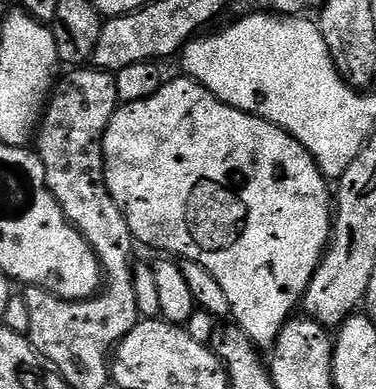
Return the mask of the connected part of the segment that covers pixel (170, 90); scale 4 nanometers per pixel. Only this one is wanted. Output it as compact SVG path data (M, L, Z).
M190 76L182 77L183 78L175 78L172 82L170 82L170 80L164 81L163 87L157 92L153 92L153 96L149 96L145 100L137 100L136 102L120 105L115 115L111 117L111 123L107 125L107 131L103 137L103 175L107 181L107 187L113 196L113 200L121 208L121 212L125 216L125 220L131 229L131 237L135 239L136 243L143 245L144 242L145 245L152 246L155 250L163 250L159 252L162 252L164 255L174 256L179 260L186 259L186 261L196 262L204 266L204 268L217 279L217 284L221 284L221 288L225 288L225 296L229 296L229 304L231 305L230 317L233 319L234 325L240 326L245 332L245 336L249 336L249 340L253 340L255 346L260 348L274 347L275 338L283 331L284 324L292 317L293 311L291 311L291 309L293 309L294 306L296 309L296 307L302 303L303 294L309 288L309 280L314 276L315 269L319 267L319 261L323 259L324 254L326 254L329 249L329 243L331 241L331 223L333 221L332 187L327 187L330 186L328 179L324 178L323 173L320 172L319 165L313 160L311 153L309 153L292 134L285 132L280 126L273 124L269 120L258 118L252 114L246 114L244 110L238 110L229 104L225 104L217 96L213 96L213 92L209 92L201 83L196 82L194 78Z

